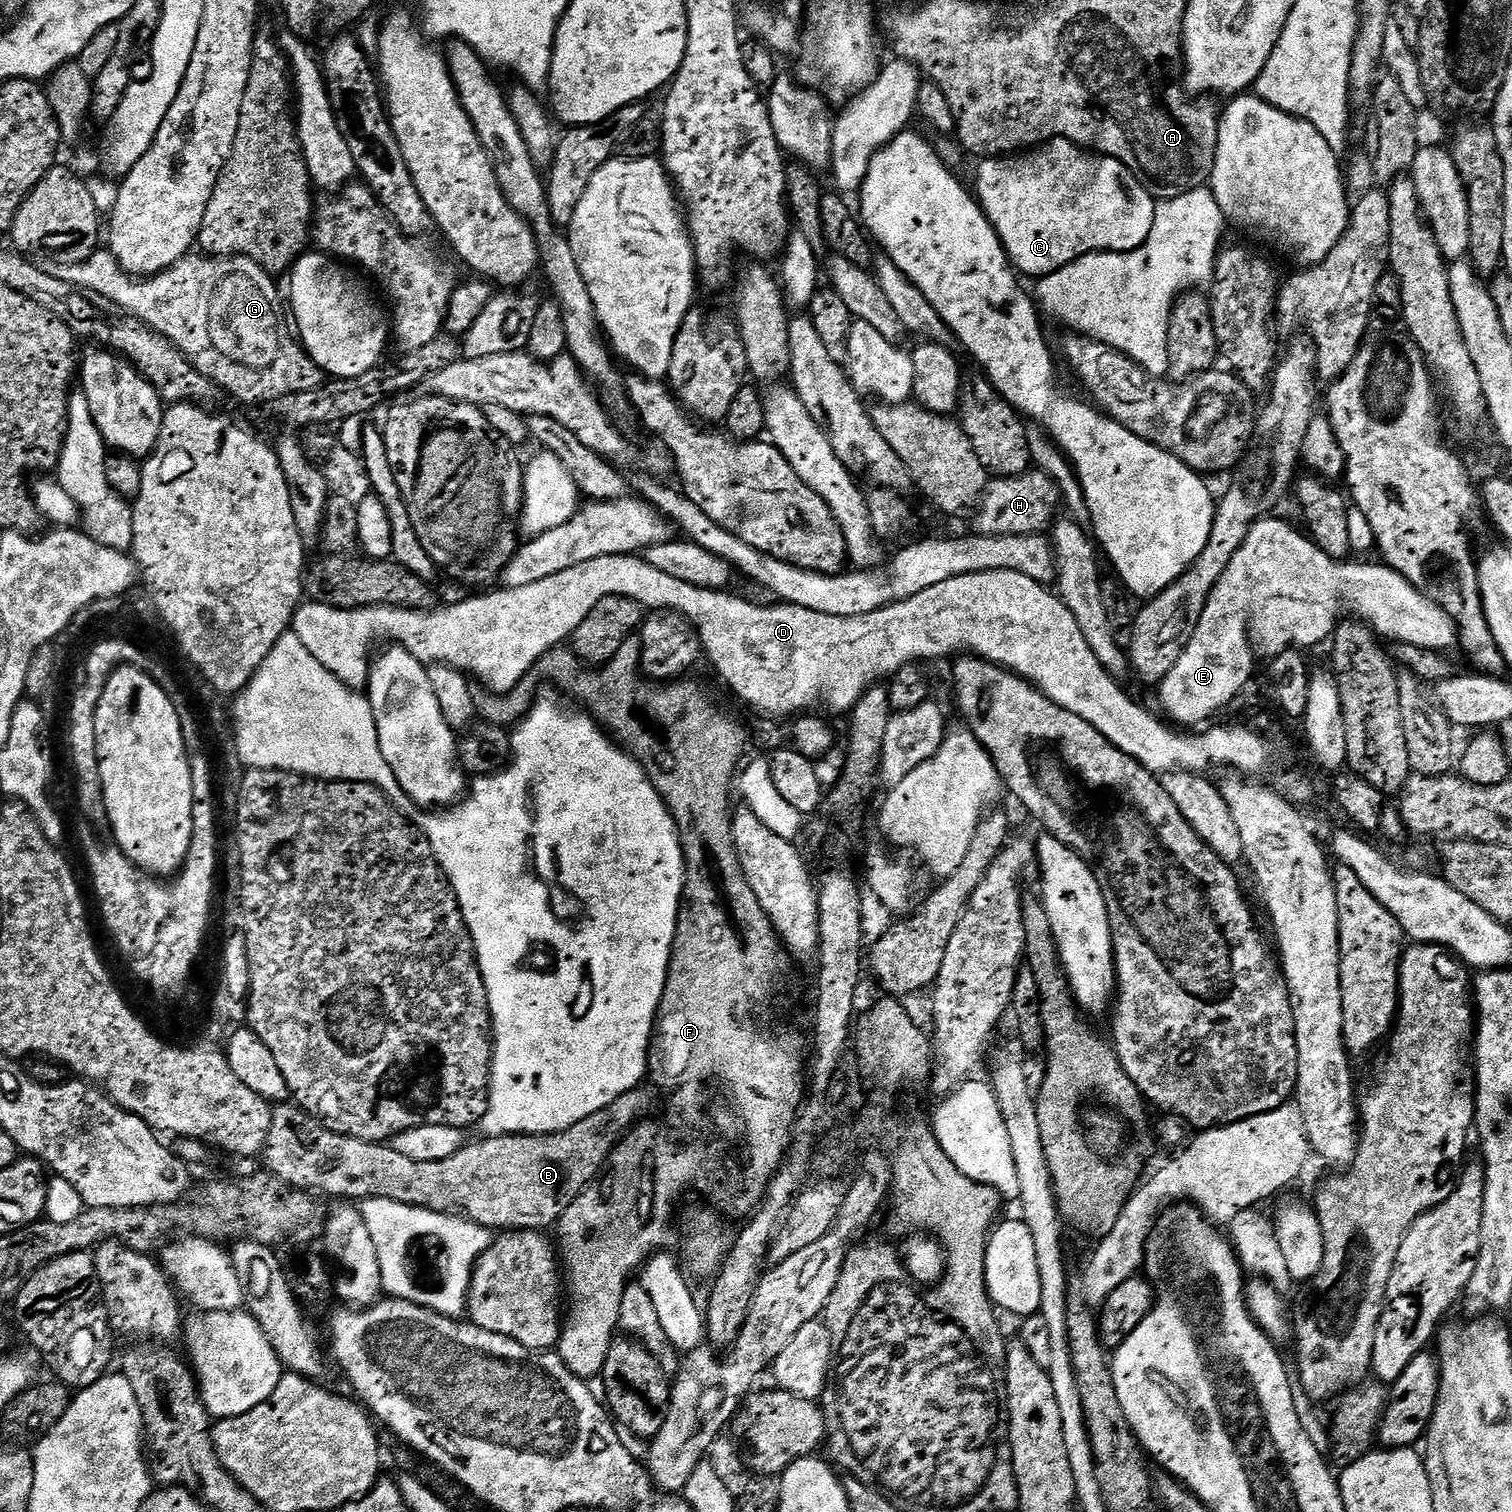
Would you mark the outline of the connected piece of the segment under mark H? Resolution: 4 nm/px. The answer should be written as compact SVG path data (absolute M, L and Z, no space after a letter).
M1029 470L1014 478L989 479L988 488L984 491L984 499L980 501L979 508L974 513L976 520L975 531L981 536L1003 536L1015 533L1039 533L1048 519L1053 519L1052 511L1060 504L1060 488L1044 472Z

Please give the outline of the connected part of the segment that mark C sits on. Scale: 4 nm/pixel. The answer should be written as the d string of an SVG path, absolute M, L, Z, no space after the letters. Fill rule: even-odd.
M1049 140L1031 150L999 158L984 158L977 164L980 165L976 168L975 195L992 228L1000 235L1000 243L1004 245L1004 251L1008 253L1008 259L1017 273L1025 272L1028 276L1043 278L1079 260L1081 256L1091 256L1094 252L1133 252L1134 249L1142 247L1152 229L1157 201L1145 190L1144 181L1138 179L1122 162L1111 160L1109 156L1093 154L1091 151L1079 148L1077 144L1071 144L1068 140Z

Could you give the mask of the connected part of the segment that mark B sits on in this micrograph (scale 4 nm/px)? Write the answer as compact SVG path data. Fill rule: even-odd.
M280 1102L272 1109L272 1129L268 1135L267 1147L276 1149L267 1153L267 1167L273 1176L287 1185L303 1186L308 1190L336 1188L337 1194L344 1196L340 1198L352 1202L393 1200L415 1208L429 1208L444 1216L459 1216L489 1230L515 1230L532 1225L540 1230L548 1230L557 1223L558 1217L566 1211L572 1199L601 1175L606 1164L604 1131L612 1124L610 1113L608 1110L595 1112L561 1132L547 1132L541 1136L521 1134L479 1138L473 1144L465 1143L452 1156L441 1160L415 1161L387 1143L356 1140L353 1136L334 1132L328 1126L316 1128L316 1152L308 1148L308 1156L304 1156L304 1152L299 1152L297 1146L312 1144L312 1122L316 1117L295 1103Z

